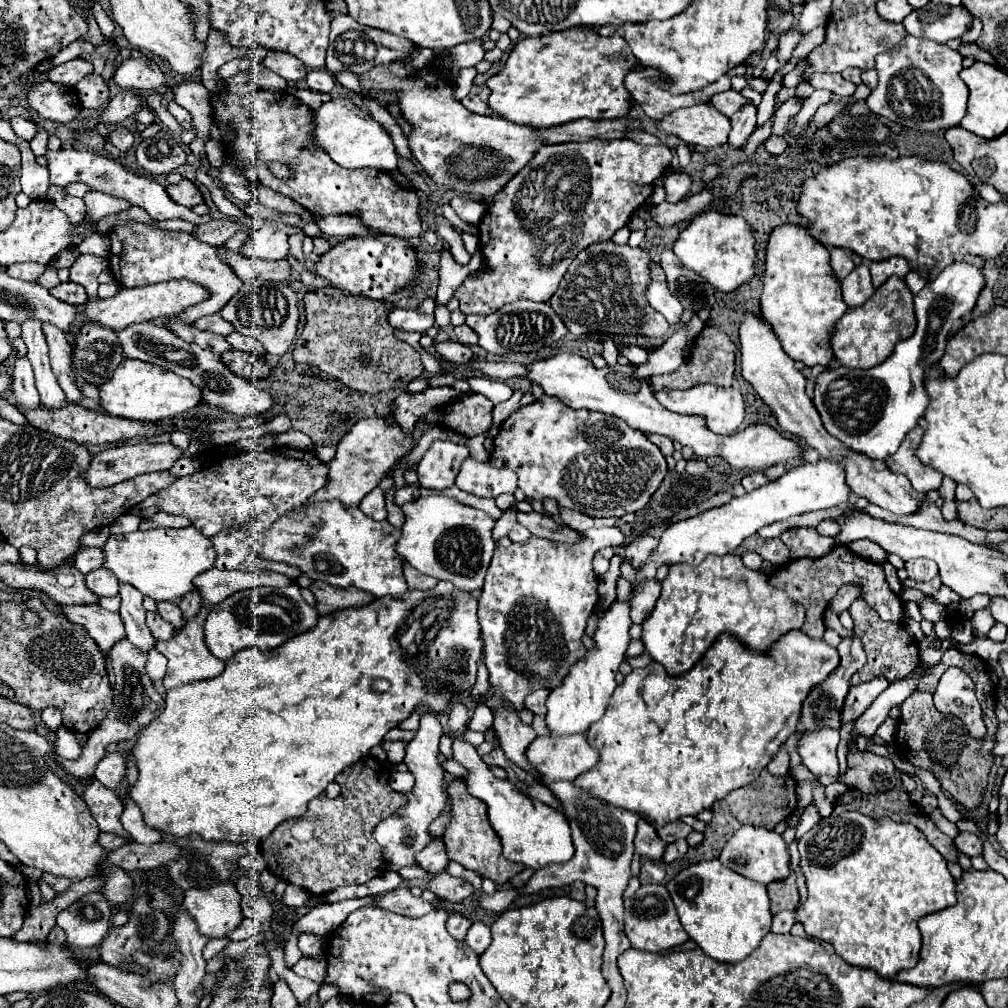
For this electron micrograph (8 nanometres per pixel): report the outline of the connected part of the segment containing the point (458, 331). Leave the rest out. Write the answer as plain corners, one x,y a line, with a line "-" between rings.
465,324
455,326
453,334
455,334
457,342
461,342
461,344
465,344
465,346
475,346
475,344
477,344
477,334
475,334
473,330
469,330
469,326
465,326

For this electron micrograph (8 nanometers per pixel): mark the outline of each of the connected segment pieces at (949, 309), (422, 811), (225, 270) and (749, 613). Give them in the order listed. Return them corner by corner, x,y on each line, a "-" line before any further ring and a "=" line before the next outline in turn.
955,262
947,266
933,282
927,282
925,288
915,296
917,330
909,340
901,340
901,344
895,346
895,352
885,362
869,370
849,370
845,366
825,368
817,376
815,394
813,394
813,404
823,420
825,430
833,438
837,438
841,444
845,444
849,450
865,454
874,460
885,460
887,456
897,452
901,440
911,428
917,426
917,422
921,420
929,404
929,396
925,396
925,386
923,386
925,370
941,360
953,318
961,318
967,310
975,308
975,302
983,286
985,286
985,278
977,266
967,264
967,262
=
421,712
421,726
415,738
407,744
407,754
405,754
405,764
409,766
409,772
413,772
415,776
415,788
411,794
407,794
409,804
399,808
393,816
383,820
375,828
375,840
383,846
383,858
387,860
389,870
399,870
403,866
415,866
415,852
419,852
421,848
425,848
425,844
429,844
429,824
447,806
445,774
441,770
441,764
437,762
441,734
443,734
443,728
441,728
439,718
431,712
=
127,222
117,226
109,236
111,236
111,254
109,254
111,272
123,288
149,286
173,278
187,278
191,282
205,286
211,292
209,300
181,312
181,316
173,316
167,320
193,324
201,316
219,312
219,308
223,308
235,296
235,292
241,290
241,280
233,274
233,270
223,260
219,260
217,248
197,242
187,232
167,232
141,222
=
737,554
709,556
699,566
675,564
669,568
655,610
649,614
649,618
643,624
643,644
649,656
665,666
669,676
679,676
691,670
703,658
707,648
717,640
717,636
723,632
735,634
749,648
765,652
779,636
783,636
789,630
801,628
803,622
805,622
805,608
793,602
783,590
777,590
769,582
769,574
763,574
759,570
749,570
741,562
741,556

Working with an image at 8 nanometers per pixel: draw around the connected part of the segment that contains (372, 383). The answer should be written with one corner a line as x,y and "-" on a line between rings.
325,286
325,288
307,292
303,298
303,304
305,304
305,314
307,314
307,324
293,348
295,362
315,364
321,372
329,374
331,378
339,380
341,384
349,386
351,390
367,392
367,394
377,394
377,392
385,392
391,388
405,390
411,380
419,378
423,374
425,368
421,362
421,354
413,346
409,346
393,336
393,326
389,324
387,316
389,316
389,308
395,308
395,302
347,296
337,288

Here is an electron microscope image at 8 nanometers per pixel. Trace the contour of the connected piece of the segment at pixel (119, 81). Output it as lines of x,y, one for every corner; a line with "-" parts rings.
129,58
115,72
115,84
125,90
157,90
167,84
165,74
151,58

